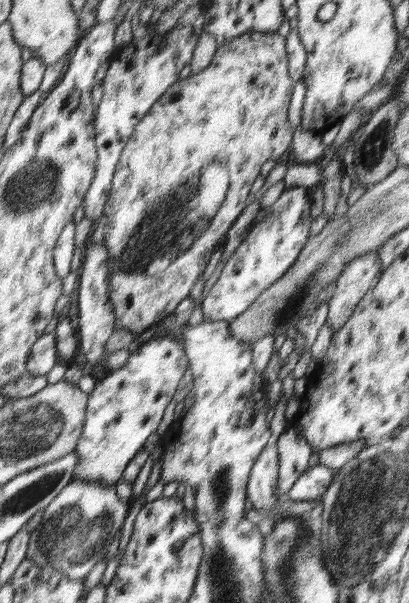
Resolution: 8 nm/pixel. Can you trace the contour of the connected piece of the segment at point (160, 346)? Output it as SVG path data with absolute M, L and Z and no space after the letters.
M171 335L153 338L131 353L125 366L111 371L96 383L89 395L81 436L74 448L79 462L73 481L101 481L111 486L121 480L130 459L157 430L165 409L173 400L177 385L189 368L185 350Z

